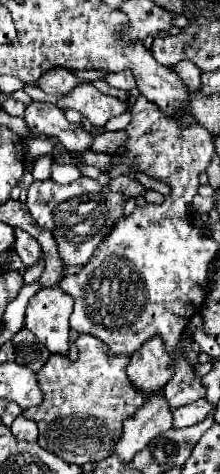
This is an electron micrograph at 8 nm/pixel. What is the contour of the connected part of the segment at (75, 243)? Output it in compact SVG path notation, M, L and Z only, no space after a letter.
M128 175L114 177L110 179L108 185L100 185L96 179L90 179L90 177L80 177L70 185L60 185L54 179L46 179L46 181L34 181L30 185L26 205L36 225L40 225L42 229L48 229L54 235L64 263L86 265L94 249L110 233L114 221L122 217L126 201L144 197L144 195L146 195L146 189L142 187L142 183L136 179L130 179Z

